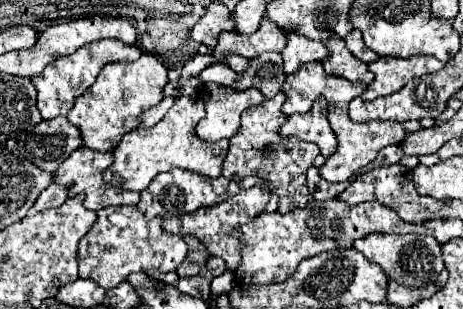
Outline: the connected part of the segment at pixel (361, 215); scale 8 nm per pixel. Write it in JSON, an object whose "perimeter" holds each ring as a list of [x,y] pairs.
{"perimeter":[[[312,199],[304,207],[292,211],[292,213],[286,213],[286,215],[280,215],[278,211],[274,211],[274,213],[264,211],[264,213],[256,215],[256,219],[252,219],[250,223],[238,227],[238,231],[242,233],[238,237],[242,261],[236,269],[236,279],[238,279],[238,283],[256,283],[256,285],[284,283],[296,271],[298,263],[308,259],[308,257],[314,257],[314,255],[318,255],[322,251],[328,251],[328,249],[348,249],[348,247],[352,247],[352,243],[356,239],[364,237],[364,235],[370,235],[370,233],[414,233],[412,227],[414,225],[402,221],[396,215],[396,211],[384,207],[376,201],[360,203],[356,207],[350,207],[342,199],[328,199],[328,201],[320,201],[320,203],[316,203]]]}

